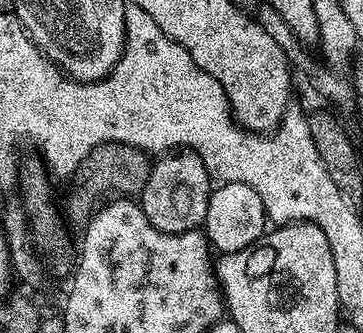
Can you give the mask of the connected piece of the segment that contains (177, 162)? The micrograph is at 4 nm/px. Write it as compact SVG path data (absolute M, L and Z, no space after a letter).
M177 148L161 153L153 161L150 180L146 180L146 188L139 194L138 201L156 228L167 234L181 234L203 227L213 186L213 179L200 155L193 150Z

